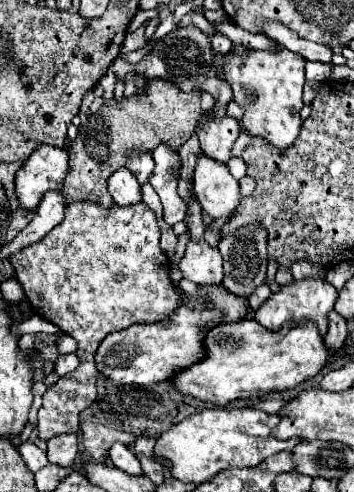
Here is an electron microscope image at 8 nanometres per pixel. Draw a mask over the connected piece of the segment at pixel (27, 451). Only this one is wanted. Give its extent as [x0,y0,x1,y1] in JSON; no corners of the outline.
[20,443,48,473]

